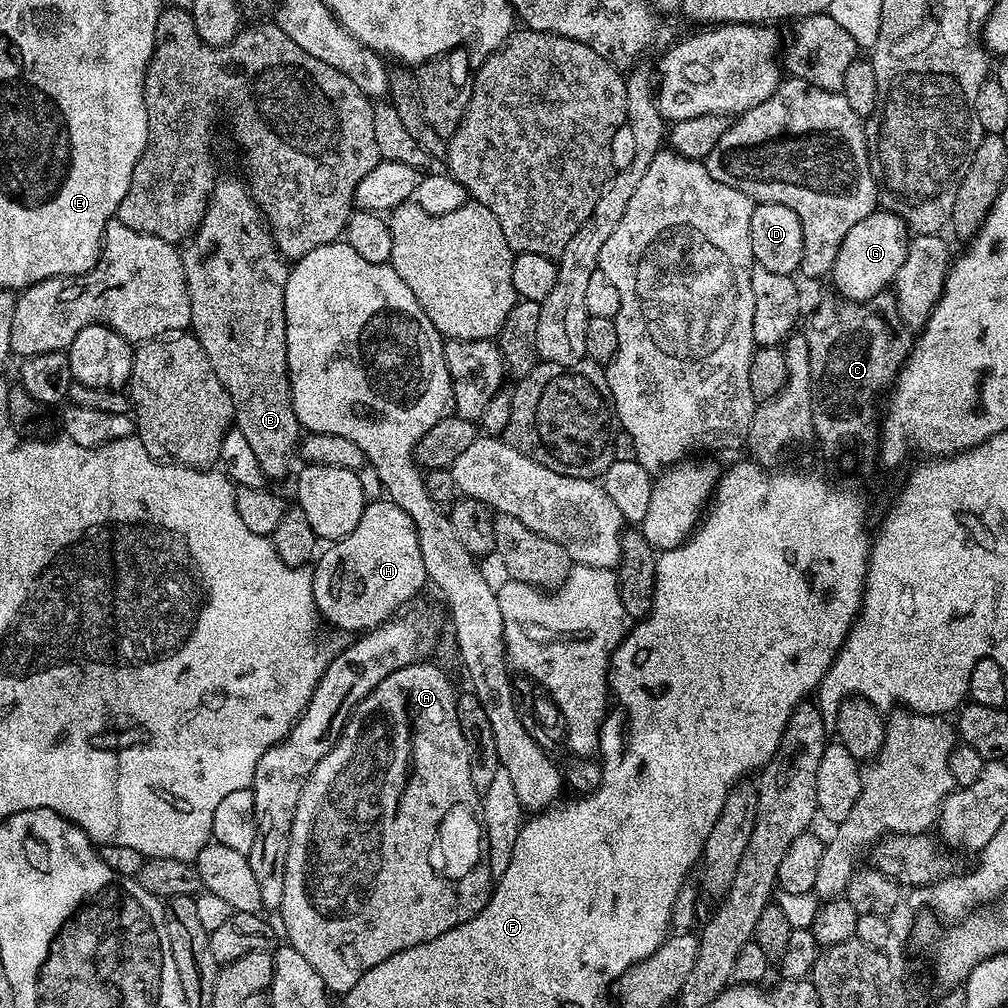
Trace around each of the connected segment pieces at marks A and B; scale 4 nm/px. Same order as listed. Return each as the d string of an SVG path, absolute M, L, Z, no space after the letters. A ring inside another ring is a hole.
M421 662L406 666L402 670L394 670L394 674L390 674L390 678L382 678L382 682L378 682L378 686L374 686L374 690L370 694L366 694L363 702L352 711L351 718L346 722L338 742L330 750L330 754L326 754L326 758L322 758L322 762L318 762L318 766L314 766L314 774L310 774L310 778L306 778L306 786L302 786L302 794L298 798L298 810L294 814L294 826L290 834L290 850L286 858L286 874L284 875L286 887L282 889L282 906L278 910L278 916L284 923L284 932L288 935L287 943L294 950L298 950L298 954L302 954L302 958L306 958L306 962L310 962L310 966L314 966L314 970L318 970L322 982L332 994L349 992L354 986L354 982L358 982L358 978L362 978L362 974L366 974L366 970L378 966L378 962L386 962L386 958L406 950L410 946L418 946L428 940L438 938L438 934L446 934L446 930L474 918L474 914L478 914L488 905L488 899L492 896L494 875L488 862L485 862L476 874L472 874L466 880L466 904L462 904L462 892L456 886L456 882L452 882L448 878L446 858L444 858L442 844L440 844L444 824L438 818L444 812L452 812L454 808L464 808L468 812L480 812L481 793L477 792L474 783L470 780L471 754L468 752L466 738L463 737L462 730L459 729L459 720L455 717L457 689L452 689L447 674L438 665L432 663ZM374 776L380 778L380 782L382 782L382 796L378 800L378 804L382 806L382 812L372 810L368 818L380 820L384 824L384 837L386 837L388 845L388 856L386 856L388 858L388 874L385 873L383 866L378 865L378 860L372 858L376 867L369 871L364 880L365 884L371 886L370 892L369 894L357 894L354 890L347 892L344 886L344 878L346 879L352 865L352 851L351 849L346 850L346 837L352 836L352 832L360 828L360 784L374 782Z
M236 176L230 177L229 180L217 179L216 186L210 193L208 209L204 211L202 222L192 233L187 243L183 245L180 257L184 263L186 286L190 298L191 335L195 336L196 341L202 346L202 350L206 350L206 358L210 358L210 366L214 366L214 374L218 374L218 382L222 382L222 386L226 386L226 394L230 394L234 406L234 427L242 430L248 445L253 448L254 454L258 458L258 466L262 466L265 481L280 480L287 474L288 467L292 464L292 456L294 460L298 452L298 445L302 440L302 429L298 418L294 414L294 402L290 398L290 378L288 377L288 363L286 362L286 306L284 305L284 295L286 294L290 264L276 248L272 232L268 228L264 217L261 216L260 209L256 207L256 202L252 198L247 183L241 177L240 180Z

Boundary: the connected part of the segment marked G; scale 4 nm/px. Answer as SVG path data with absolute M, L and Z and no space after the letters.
M877 210L871 212L862 222L857 222L842 238L842 250L834 258L830 280L836 283L841 297L853 302L863 302L885 291L895 281L898 266L906 262L906 250L910 239L910 229L902 218L892 212Z

